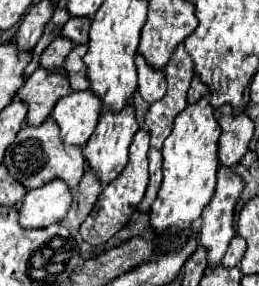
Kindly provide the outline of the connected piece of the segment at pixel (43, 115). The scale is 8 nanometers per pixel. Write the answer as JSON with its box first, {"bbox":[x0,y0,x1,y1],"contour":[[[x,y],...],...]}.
{"bbox":[16,67,70,127],"contour":[[[38,67],[30,75],[30,79],[26,79],[26,83],[18,89],[16,95],[28,105],[26,123],[36,127],[50,117],[56,101],[66,97],[68,93],[70,83],[64,71],[46,71]]]}

